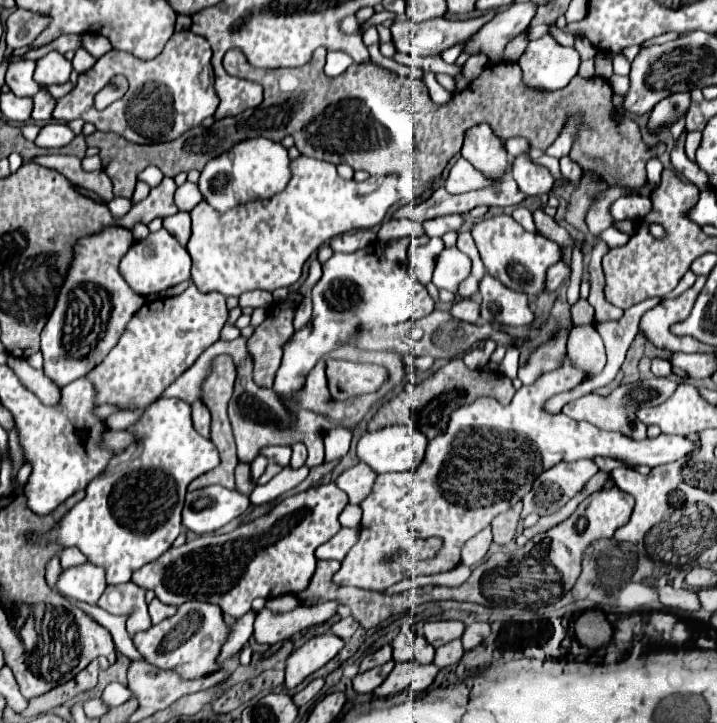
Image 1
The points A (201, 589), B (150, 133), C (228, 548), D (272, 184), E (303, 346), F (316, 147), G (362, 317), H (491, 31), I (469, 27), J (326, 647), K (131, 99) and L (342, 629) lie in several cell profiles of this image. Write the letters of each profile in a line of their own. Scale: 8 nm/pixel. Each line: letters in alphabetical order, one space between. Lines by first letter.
A C
B K
D
E G
F
H
I
J
L

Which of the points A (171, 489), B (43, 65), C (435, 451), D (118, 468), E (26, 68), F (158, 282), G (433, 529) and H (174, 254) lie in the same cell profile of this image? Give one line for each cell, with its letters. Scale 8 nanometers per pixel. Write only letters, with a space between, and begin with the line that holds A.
A D
B
C G
E
F H

